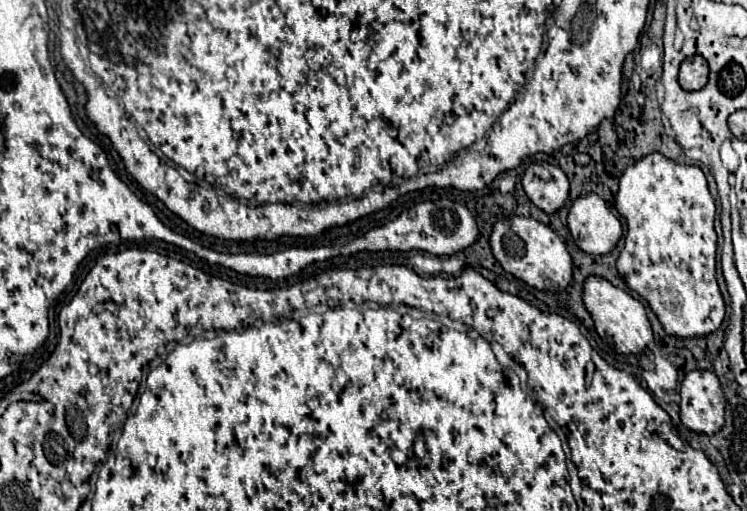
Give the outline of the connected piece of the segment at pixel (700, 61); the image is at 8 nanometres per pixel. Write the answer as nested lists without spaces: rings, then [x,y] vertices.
[[[701,55],[687,57],[679,69],[679,85],[685,91],[699,91],[707,85],[707,75],[709,75],[707,61]]]

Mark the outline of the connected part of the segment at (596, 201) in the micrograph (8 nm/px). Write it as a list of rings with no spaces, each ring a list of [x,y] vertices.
[[[585,195],[573,201],[567,217],[575,243],[589,255],[605,255],[621,239],[621,223],[609,205],[597,195]]]

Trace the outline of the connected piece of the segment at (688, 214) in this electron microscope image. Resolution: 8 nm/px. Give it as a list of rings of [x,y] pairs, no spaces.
[[[651,153],[647,157],[643,157],[639,163],[627,167],[619,179],[619,191],[615,197],[615,207],[617,211],[627,219],[627,237],[625,237],[625,247],[617,259],[617,271],[623,277],[623,281],[627,283],[627,287],[635,293],[639,293],[649,307],[653,309],[653,313],[659,317],[663,329],[669,335],[677,335],[677,337],[699,337],[699,335],[709,335],[713,331],[719,329],[723,317],[725,317],[725,303],[721,297],[721,291],[717,287],[717,279],[715,279],[715,251],[717,251],[717,235],[713,229],[713,221],[715,221],[715,199],[707,189],[707,179],[703,175],[703,171],[697,165],[679,165],[667,157],[663,157],[661,153]]]

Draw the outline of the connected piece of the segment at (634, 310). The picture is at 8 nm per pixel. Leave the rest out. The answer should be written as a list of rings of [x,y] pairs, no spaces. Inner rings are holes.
[[[589,277],[583,287],[583,301],[595,321],[595,329],[597,329],[599,337],[611,349],[615,349],[615,351],[619,349],[621,353],[631,353],[631,355],[641,355],[647,351],[649,343],[653,341],[653,329],[647,319],[645,307],[637,299],[633,299],[629,293],[613,287],[609,281],[605,281],[601,277]]]

